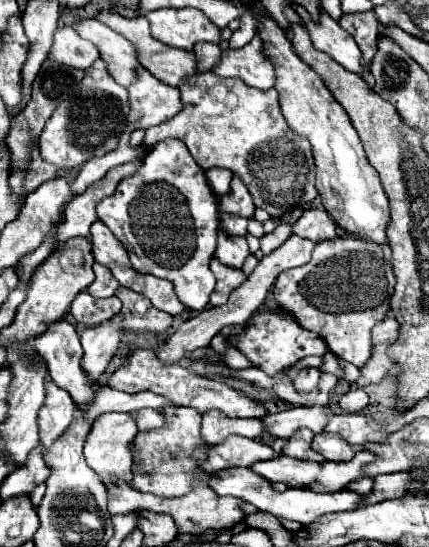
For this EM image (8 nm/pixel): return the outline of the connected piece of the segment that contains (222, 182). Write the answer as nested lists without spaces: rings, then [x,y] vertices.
[[[211,168],[206,172],[206,178],[210,180],[210,184],[212,184],[214,192],[216,192],[218,196],[222,196],[222,194],[226,194],[226,192],[228,192],[228,180],[232,178],[232,174],[230,174],[228,170]]]

